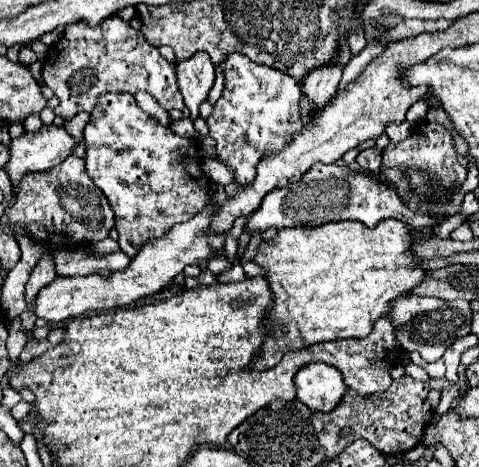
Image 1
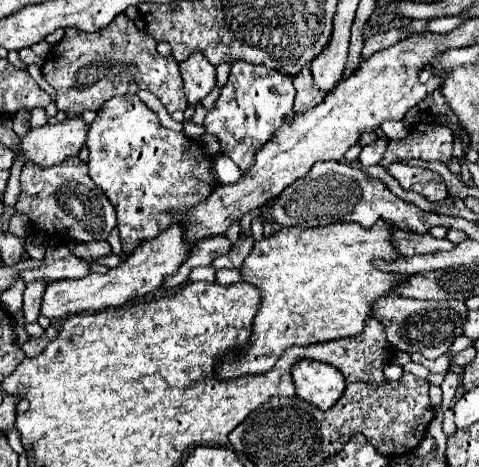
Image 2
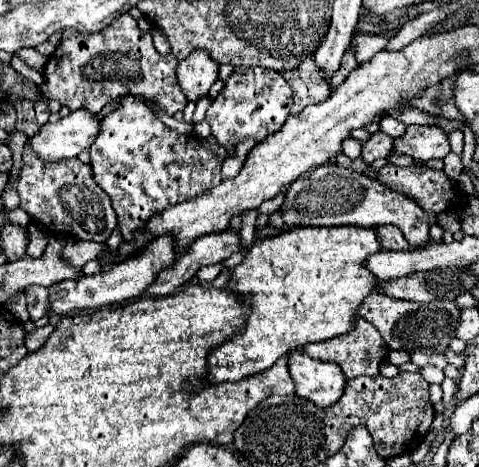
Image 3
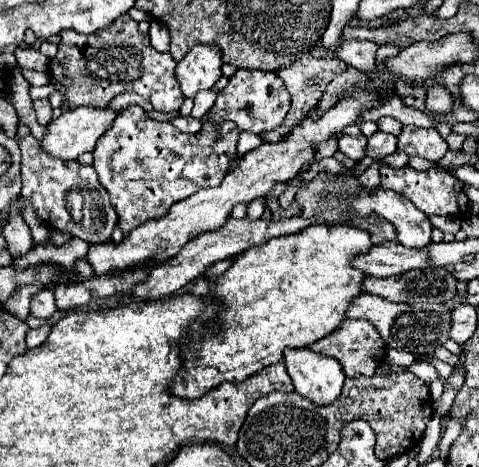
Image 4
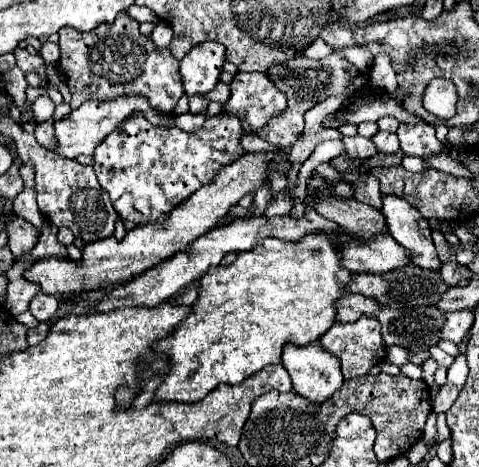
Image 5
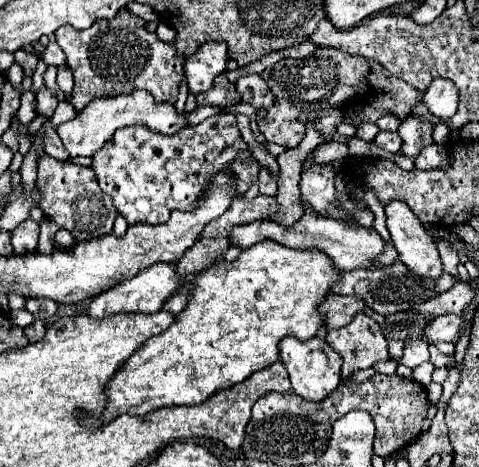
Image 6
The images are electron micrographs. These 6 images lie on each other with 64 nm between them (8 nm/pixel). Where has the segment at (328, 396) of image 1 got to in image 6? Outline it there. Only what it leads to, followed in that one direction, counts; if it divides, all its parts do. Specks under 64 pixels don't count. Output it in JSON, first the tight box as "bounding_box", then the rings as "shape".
{"bounding_box":[280,336,342,402],"shape":[[[286,336],[280,342],[280,360],[288,370],[290,376],[290,384],[292,390],[312,402],[320,402],[324,400],[330,392],[334,392],[340,384],[340,366],[342,366],[342,356],[338,356],[338,352],[328,346],[328,342],[320,336],[308,338],[306,340],[296,340],[294,336]]]}

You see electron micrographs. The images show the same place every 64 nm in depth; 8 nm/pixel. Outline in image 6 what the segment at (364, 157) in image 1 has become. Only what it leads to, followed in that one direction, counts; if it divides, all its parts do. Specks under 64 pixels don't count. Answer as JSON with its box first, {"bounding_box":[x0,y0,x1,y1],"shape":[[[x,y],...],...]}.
{"bounding_box":[374,132,402,152],"shape":[[[380,132],[376,138],[374,138],[374,142],[380,146],[380,148],[384,148],[384,150],[388,150],[388,152],[398,152],[400,150],[400,146],[402,146],[402,140],[400,140],[400,136],[398,136],[398,132]]]}

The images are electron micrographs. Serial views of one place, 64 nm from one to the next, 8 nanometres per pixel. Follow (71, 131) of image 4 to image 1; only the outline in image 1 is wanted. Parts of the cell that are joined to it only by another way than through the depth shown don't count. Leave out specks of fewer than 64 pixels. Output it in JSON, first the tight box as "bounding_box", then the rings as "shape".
{"bounding_box":[6,126,76,186],"shape":[[[42,126],[40,132],[24,132],[10,144],[10,162],[6,172],[14,186],[20,184],[22,176],[28,172],[44,172],[66,160],[74,148],[76,140],[68,134],[64,126]]]}

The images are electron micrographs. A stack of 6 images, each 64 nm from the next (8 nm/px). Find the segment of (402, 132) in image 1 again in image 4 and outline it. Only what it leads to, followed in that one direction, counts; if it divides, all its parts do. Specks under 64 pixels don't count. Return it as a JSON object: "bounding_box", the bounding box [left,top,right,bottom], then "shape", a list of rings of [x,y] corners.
{"bounding_box":[378,118,402,136],"shape":[[[380,118],[378,120],[378,128],[384,130],[384,132],[390,132],[394,136],[398,136],[400,130],[402,130],[402,124],[398,120],[394,120],[394,118]]]}

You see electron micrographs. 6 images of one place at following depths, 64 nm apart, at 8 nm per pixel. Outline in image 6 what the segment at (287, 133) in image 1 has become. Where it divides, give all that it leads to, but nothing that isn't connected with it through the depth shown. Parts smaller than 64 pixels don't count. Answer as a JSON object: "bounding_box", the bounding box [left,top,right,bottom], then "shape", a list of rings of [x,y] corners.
{"bounding_box":[236,74,274,110],"shape":[[[258,74],[240,78],[236,82],[236,88],[242,96],[242,102],[252,104],[256,110],[266,110],[274,104],[274,96],[272,96],[272,92],[268,92],[270,88],[264,84],[264,80]]]}

